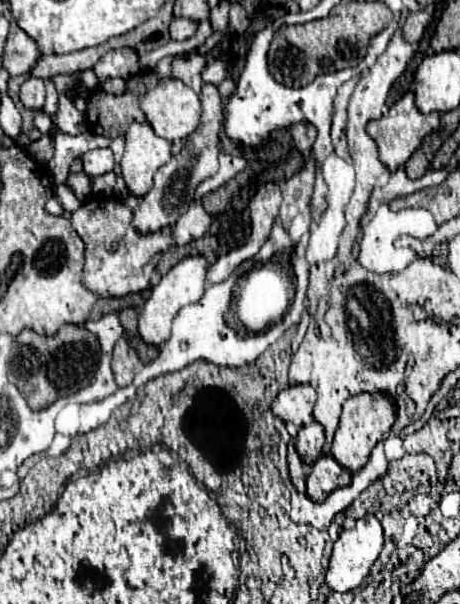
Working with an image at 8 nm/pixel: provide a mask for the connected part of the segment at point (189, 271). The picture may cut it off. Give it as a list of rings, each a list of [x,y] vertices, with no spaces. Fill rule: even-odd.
[[[188,256],[182,258],[168,274],[164,274],[164,278],[152,288],[150,298],[146,300],[140,316],[138,316],[138,330],[140,336],[144,338],[144,342],[148,344],[160,344],[166,342],[170,338],[170,326],[172,326],[172,318],[178,314],[178,310],[186,304],[198,302],[204,294],[206,288],[206,270],[208,270],[208,262],[204,256]]]

